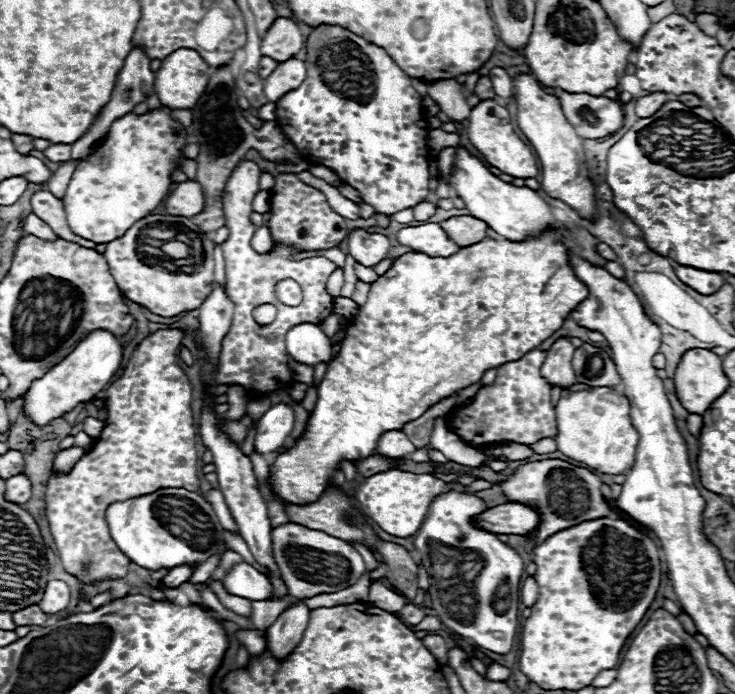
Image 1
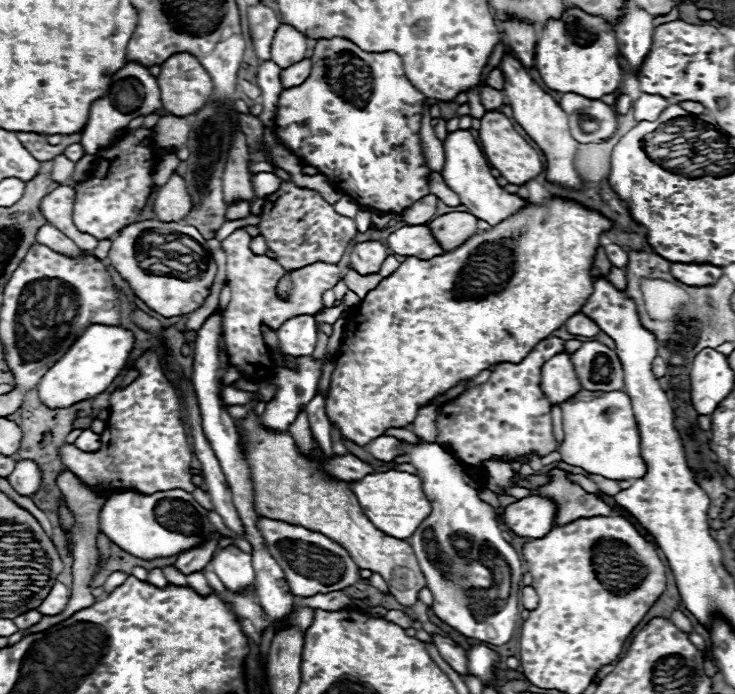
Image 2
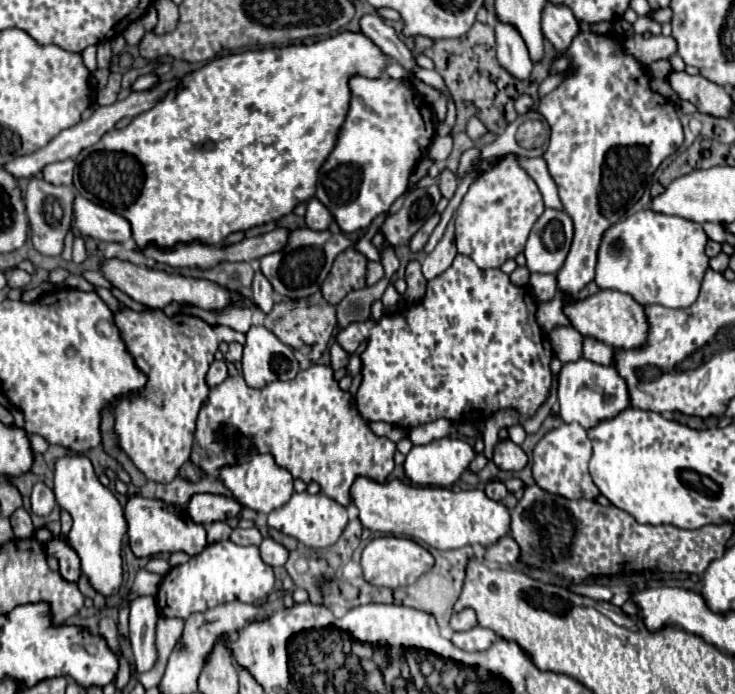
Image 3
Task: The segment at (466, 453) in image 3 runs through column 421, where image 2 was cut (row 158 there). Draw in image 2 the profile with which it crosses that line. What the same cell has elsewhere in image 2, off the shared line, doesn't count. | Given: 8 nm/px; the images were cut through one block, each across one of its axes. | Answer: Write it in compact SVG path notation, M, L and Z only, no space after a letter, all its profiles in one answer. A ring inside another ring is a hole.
M456 130L448 134L448 140L444 142L444 152L446 152L446 164L442 170L442 178L448 184L448 188L460 196L460 202L470 210L470 214L476 216L478 220L496 226L496 222L502 222L504 218L516 214L516 210L526 206L526 200L522 200L518 194L506 192L498 184L498 180L490 174L490 164L468 130Z

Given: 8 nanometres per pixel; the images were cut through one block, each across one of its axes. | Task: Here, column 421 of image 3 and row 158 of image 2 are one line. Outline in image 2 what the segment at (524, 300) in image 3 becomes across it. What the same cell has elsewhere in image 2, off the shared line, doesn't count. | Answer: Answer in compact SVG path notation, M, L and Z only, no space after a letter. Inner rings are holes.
M348 38L316 40L312 54L312 74L300 86L282 90L274 118L274 130L306 164L316 166L342 192L352 196L360 206L378 212L404 212L416 200L428 196L430 168L422 154L420 122L426 96L412 86L402 70L402 60L396 52L368 54Z

